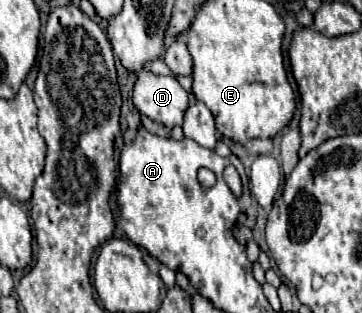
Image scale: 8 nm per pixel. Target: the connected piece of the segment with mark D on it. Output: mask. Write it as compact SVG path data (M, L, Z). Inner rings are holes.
M140 71L134 93L134 107L166 127L182 125L184 111L188 109L188 93L174 77L154 75L150 71Z

